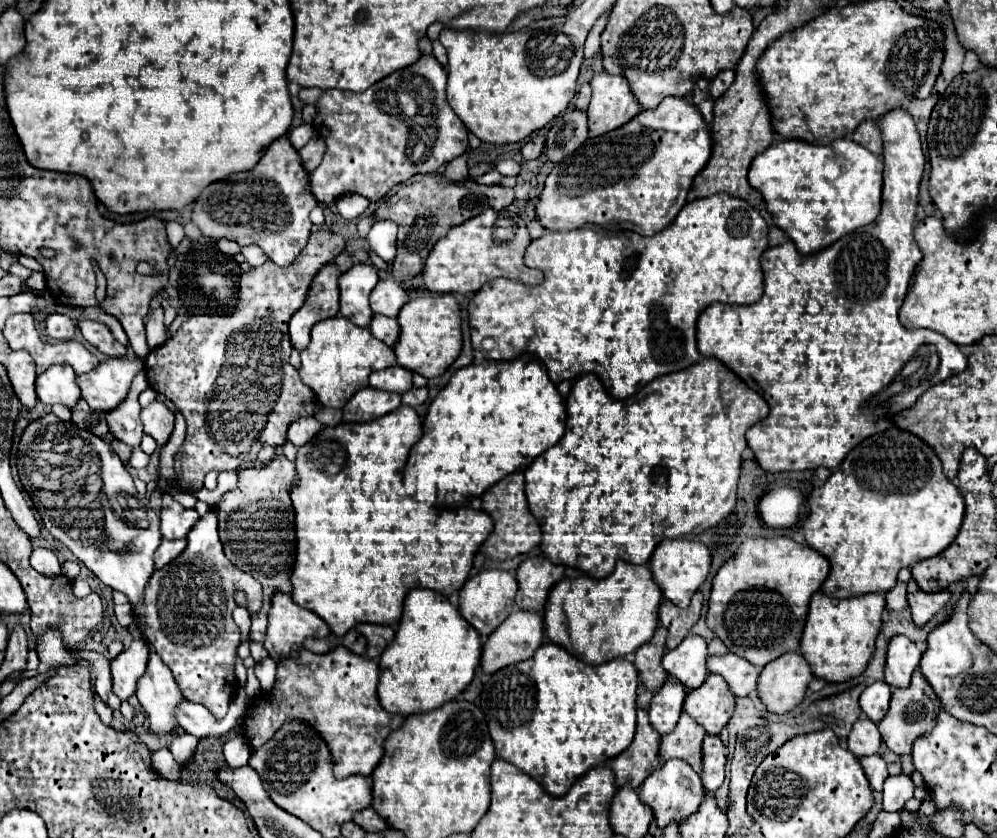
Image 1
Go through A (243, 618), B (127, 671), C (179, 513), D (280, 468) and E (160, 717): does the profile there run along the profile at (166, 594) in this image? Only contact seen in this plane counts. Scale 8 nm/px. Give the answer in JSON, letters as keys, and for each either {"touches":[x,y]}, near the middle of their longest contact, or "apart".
{"A":{"touches":[236,623]},"B":{"touches":[147,643]},"C":{"touches":[192,527]},"D":{"touches":[235,565]},"E":{"touches":[171,672]}}

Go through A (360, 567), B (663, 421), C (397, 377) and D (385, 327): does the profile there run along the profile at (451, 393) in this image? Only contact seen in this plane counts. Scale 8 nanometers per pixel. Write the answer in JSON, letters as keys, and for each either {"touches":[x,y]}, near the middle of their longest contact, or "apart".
{"A":{"touches":[406,488]},"B":{"touches":[556,443]},"C":"apart","D":"apart"}

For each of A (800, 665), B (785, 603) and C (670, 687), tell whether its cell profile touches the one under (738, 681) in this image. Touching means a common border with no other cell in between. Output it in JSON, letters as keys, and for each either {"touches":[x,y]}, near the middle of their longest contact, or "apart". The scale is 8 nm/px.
{"A":{"touches":[756,681]},"B":{"touches":[745,659]},"C":"apart"}

